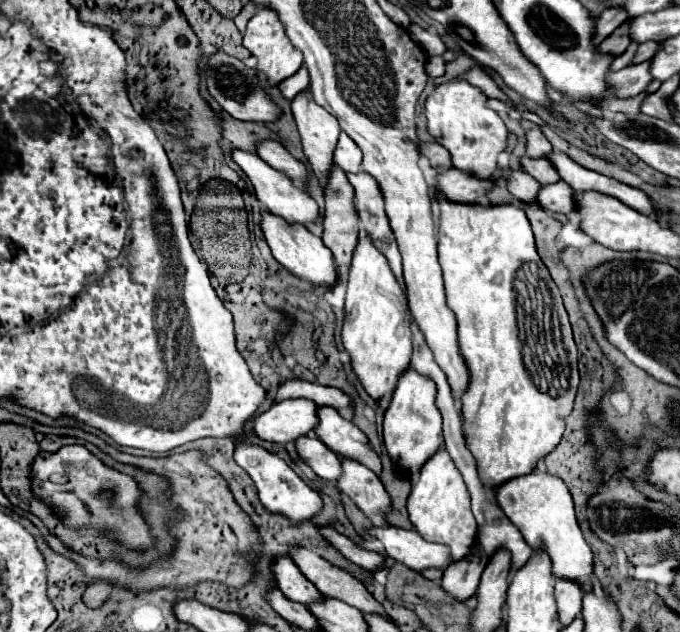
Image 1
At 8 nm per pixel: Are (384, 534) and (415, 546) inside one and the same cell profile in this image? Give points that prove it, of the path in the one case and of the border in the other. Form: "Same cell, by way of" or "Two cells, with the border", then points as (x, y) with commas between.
Same cell, by way of (400, 541)

